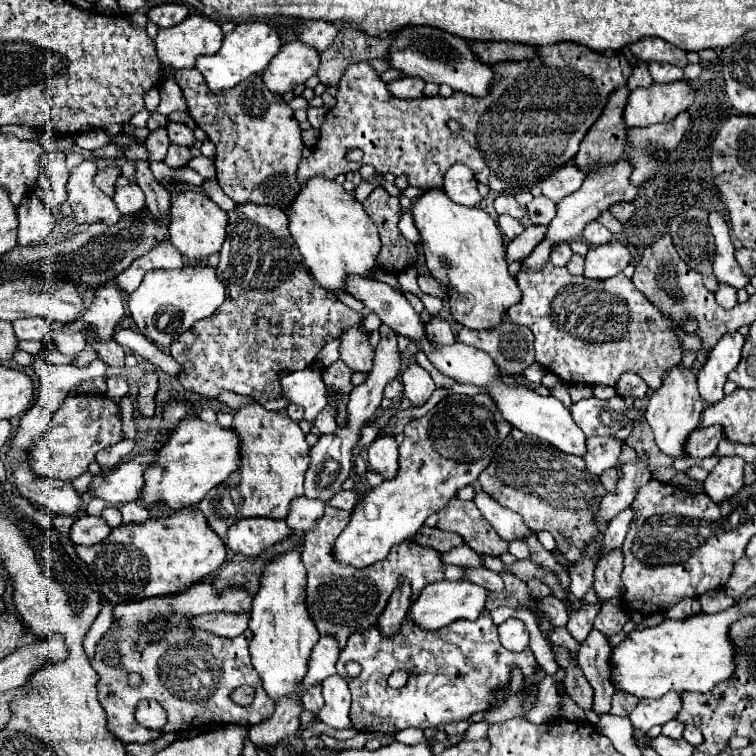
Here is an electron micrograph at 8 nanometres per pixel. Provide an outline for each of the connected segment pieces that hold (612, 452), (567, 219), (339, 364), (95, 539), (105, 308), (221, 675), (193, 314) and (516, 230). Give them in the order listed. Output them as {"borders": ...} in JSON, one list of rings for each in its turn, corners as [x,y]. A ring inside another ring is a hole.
{"borders":[[[[592,436],[586,440],[586,456],[584,456],[584,462],[586,462],[586,468],[592,472],[592,474],[602,474],[604,470],[612,468],[612,466],[618,466],[618,456],[620,456],[620,450],[624,446],[624,440],[616,438],[616,436],[608,436],[608,438],[602,438],[602,436]]],[[[618,160],[618,164],[610,166],[610,168],[602,168],[598,172],[592,172],[586,176],[584,184],[572,192],[568,198],[560,200],[556,204],[558,208],[558,214],[556,218],[548,224],[548,230],[546,230],[546,236],[544,236],[544,242],[540,242],[540,246],[536,246],[536,250],[522,262],[522,268],[530,268],[530,270],[542,270],[544,264],[550,260],[550,252],[556,244],[564,242],[564,240],[572,240],[572,238],[578,238],[582,236],[582,230],[586,224],[590,224],[592,220],[596,220],[604,210],[608,210],[612,204],[616,202],[630,202],[634,200],[634,196],[638,194],[640,188],[632,186],[628,180],[630,180],[630,172],[632,172],[632,166],[626,162],[626,160]]],[[[336,360],[332,366],[322,370],[322,378],[326,382],[326,388],[334,388],[334,390],[342,392],[340,410],[338,410],[338,418],[336,418],[338,424],[342,424],[346,420],[346,402],[348,402],[348,394],[352,390],[350,376],[352,376],[352,372],[348,370],[348,366],[344,366],[342,360]]],[[[88,516],[74,521],[69,533],[70,540],[75,545],[92,546],[104,540],[110,534],[110,526],[102,516]]],[[[114,280],[106,282],[100,290],[96,290],[96,296],[90,304],[90,308],[84,312],[82,318],[68,322],[62,326],[64,332],[80,332],[84,330],[88,324],[98,328],[98,336],[102,338],[102,342],[112,340],[114,336],[114,326],[118,324],[118,320],[124,314],[124,302],[122,302],[122,292],[120,288],[114,284]]],[[[170,616],[166,622],[156,622],[150,626],[150,630],[158,630],[160,626],[168,624],[168,632],[160,642],[148,644],[142,652],[136,652],[132,646],[136,638],[130,638],[126,642],[100,642],[96,646],[96,654],[90,660],[92,668],[98,672],[98,700],[108,716],[108,730],[120,738],[122,742],[138,742],[146,744],[156,740],[164,732],[178,732],[188,730],[196,724],[244,724],[254,726],[262,720],[266,720],[274,712],[274,702],[266,696],[260,676],[256,674],[252,662],[248,644],[252,640],[252,630],[246,630],[244,634],[236,638],[222,638],[208,634],[204,630],[196,630],[188,626],[186,616]],[[116,650],[120,654],[118,666],[110,666],[104,662],[104,656],[108,652]],[[138,672],[142,674],[142,684],[138,688],[128,686],[128,674]],[[238,686],[252,686],[256,690],[254,702],[250,706],[234,704],[230,698],[230,692]],[[144,698],[154,698],[166,708],[168,712],[168,724],[162,730],[150,730],[136,722],[134,718],[134,704],[138,704]]],[[[186,266],[186,268],[180,268],[180,270],[152,270],[152,272],[148,272],[144,276],[142,284],[138,286],[138,290],[130,294],[128,310],[132,314],[132,320],[138,326],[140,334],[146,336],[148,340],[152,340],[156,346],[168,350],[172,340],[176,340],[180,334],[190,330],[198,320],[212,316],[216,312],[216,308],[224,302],[224,298],[226,298],[226,288],[216,278],[216,272],[212,268],[206,268],[206,266]]],[[[498,216],[498,226],[506,234],[506,238],[510,238],[510,240],[514,240],[516,236],[520,236],[524,232],[522,224],[518,220],[514,220],[512,216]]]]}

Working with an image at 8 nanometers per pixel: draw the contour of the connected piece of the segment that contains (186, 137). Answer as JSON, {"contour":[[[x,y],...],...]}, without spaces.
{"contour":[[[170,122],[166,128],[168,128],[168,136],[170,136],[170,142],[172,142],[172,144],[192,148],[192,144],[196,142],[192,128],[188,128],[186,124],[180,124],[180,122]]]}

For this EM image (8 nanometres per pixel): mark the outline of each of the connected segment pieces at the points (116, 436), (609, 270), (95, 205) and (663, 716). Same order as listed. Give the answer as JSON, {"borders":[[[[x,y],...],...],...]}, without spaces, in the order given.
{"borders":[[[[104,394],[68,396],[54,414],[50,428],[42,434],[40,440],[32,444],[30,468],[36,476],[72,482],[76,476],[88,470],[98,450],[114,446],[120,440],[122,440],[122,424],[120,424],[120,408],[116,402],[112,402]]],[[[608,242],[608,244],[588,250],[584,276],[604,280],[622,272],[628,264],[630,264],[628,248],[620,242]]],[[[84,160],[78,168],[70,172],[66,188],[68,188],[68,204],[74,212],[76,226],[96,224],[96,222],[114,226],[116,222],[120,222],[122,214],[116,210],[112,198],[92,184],[96,171],[96,162]]],[[[668,692],[660,698],[642,698],[638,702],[638,706],[632,710],[630,714],[630,722],[634,728],[640,728],[644,732],[648,732],[652,726],[662,726],[666,724],[668,720],[674,720],[676,718],[676,712],[680,712],[680,694],[676,692]]]]}

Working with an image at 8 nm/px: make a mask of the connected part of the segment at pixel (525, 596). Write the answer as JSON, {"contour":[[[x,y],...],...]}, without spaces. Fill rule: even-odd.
{"contour":[[[504,570],[500,576],[502,576],[506,588],[504,588],[504,592],[500,592],[500,594],[489,593],[488,591],[486,609],[494,610],[494,608],[498,608],[498,606],[526,608],[526,610],[530,610],[530,612],[536,616],[538,626],[540,626],[540,630],[542,630],[542,634],[544,634],[544,638],[546,638],[546,636],[554,630],[554,626],[552,626],[552,622],[538,610],[538,602],[536,602],[536,598],[532,596],[532,592],[528,590],[528,584],[526,584],[524,580],[520,580],[518,576],[514,576],[512,572],[508,572],[508,570]]]}

